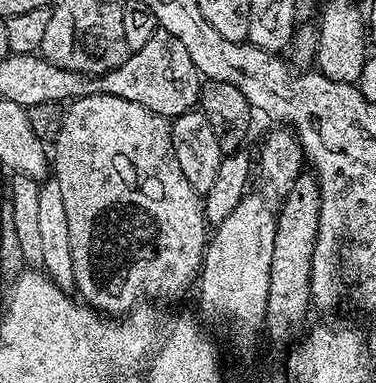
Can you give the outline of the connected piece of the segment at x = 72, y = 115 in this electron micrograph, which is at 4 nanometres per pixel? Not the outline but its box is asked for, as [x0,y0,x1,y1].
[54,95,210,317]

